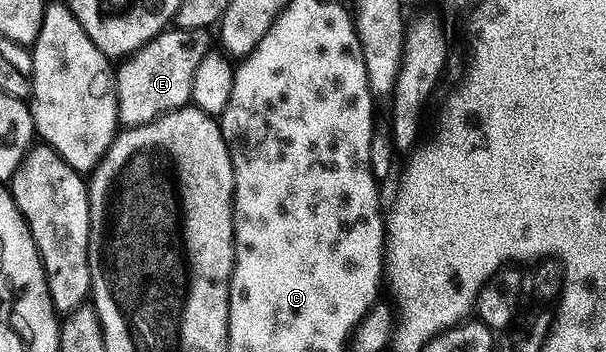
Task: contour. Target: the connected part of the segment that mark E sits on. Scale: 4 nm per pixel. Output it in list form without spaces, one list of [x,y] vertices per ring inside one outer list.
[[[167,27],[125,58],[116,69],[119,122],[126,127],[147,125],[163,113],[183,108],[190,101],[192,75],[196,75],[200,59],[211,52],[209,36],[204,29]]]

